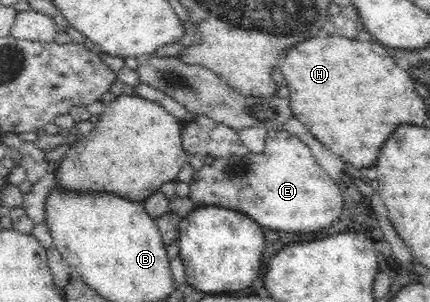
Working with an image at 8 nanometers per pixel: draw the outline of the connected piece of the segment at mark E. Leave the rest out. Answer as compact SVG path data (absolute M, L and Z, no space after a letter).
M201 114L184 123L182 146L189 154L199 153L204 161L189 183L188 197L197 206L217 205L247 213L259 225L277 231L313 233L329 227L343 211L339 185L331 181L299 138L283 128L267 132L265 151L251 153L242 144L238 131L228 125Z

